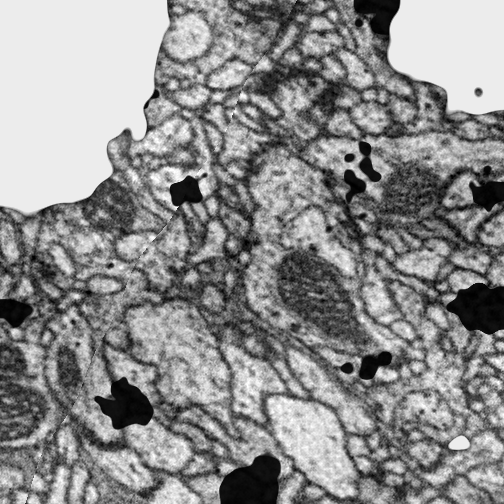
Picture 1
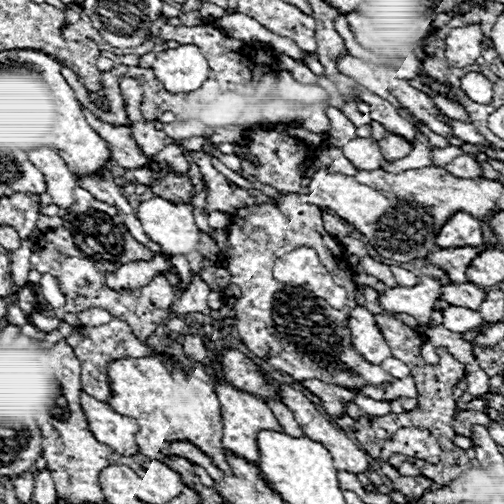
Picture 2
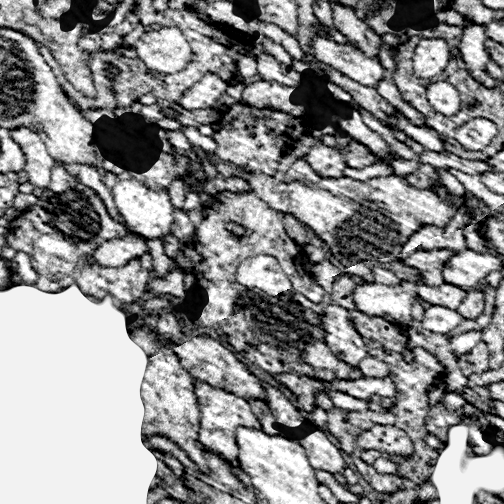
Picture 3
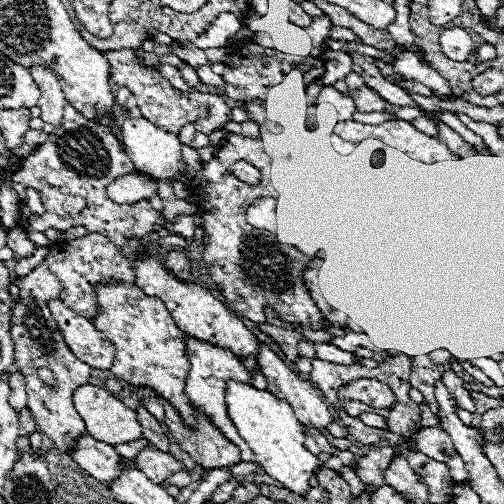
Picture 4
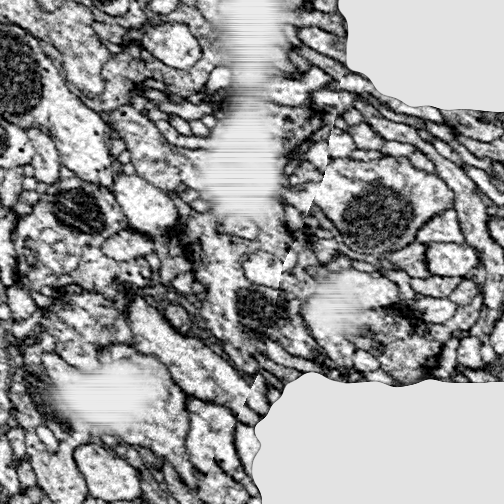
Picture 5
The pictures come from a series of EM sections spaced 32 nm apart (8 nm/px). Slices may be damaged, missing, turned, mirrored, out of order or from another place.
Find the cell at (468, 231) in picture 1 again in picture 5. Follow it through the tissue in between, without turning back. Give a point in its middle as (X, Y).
(412, 259)

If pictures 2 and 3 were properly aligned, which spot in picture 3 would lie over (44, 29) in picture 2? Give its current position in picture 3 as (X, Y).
(26, 6)

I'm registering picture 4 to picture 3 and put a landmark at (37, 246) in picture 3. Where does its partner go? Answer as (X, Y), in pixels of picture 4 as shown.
(47, 182)

